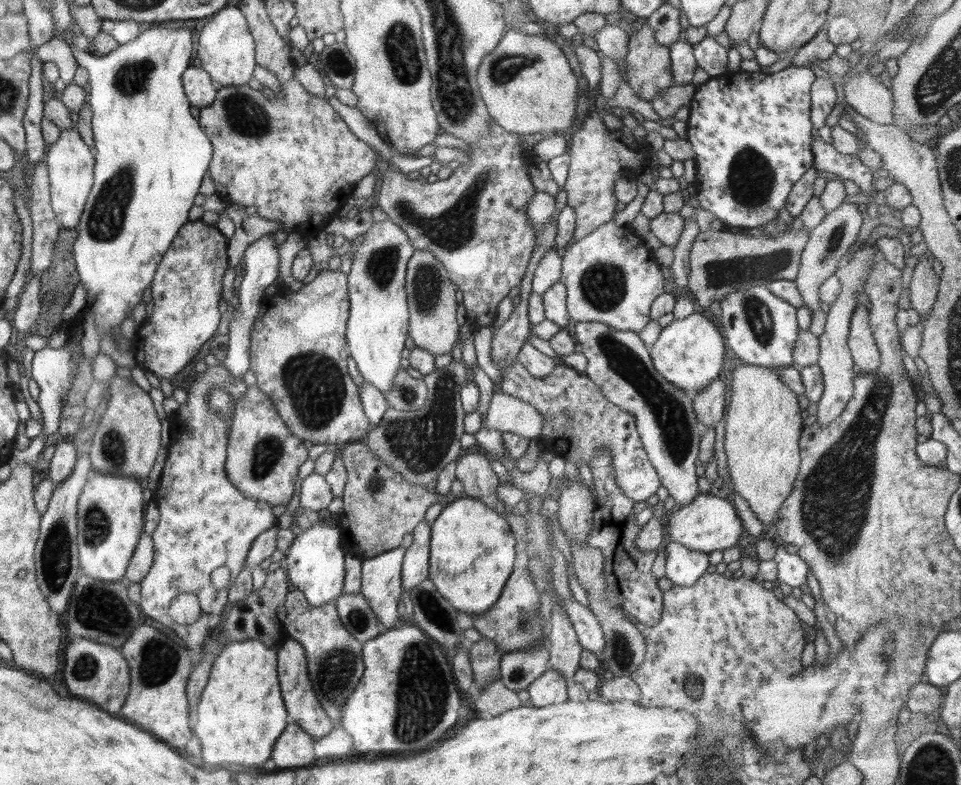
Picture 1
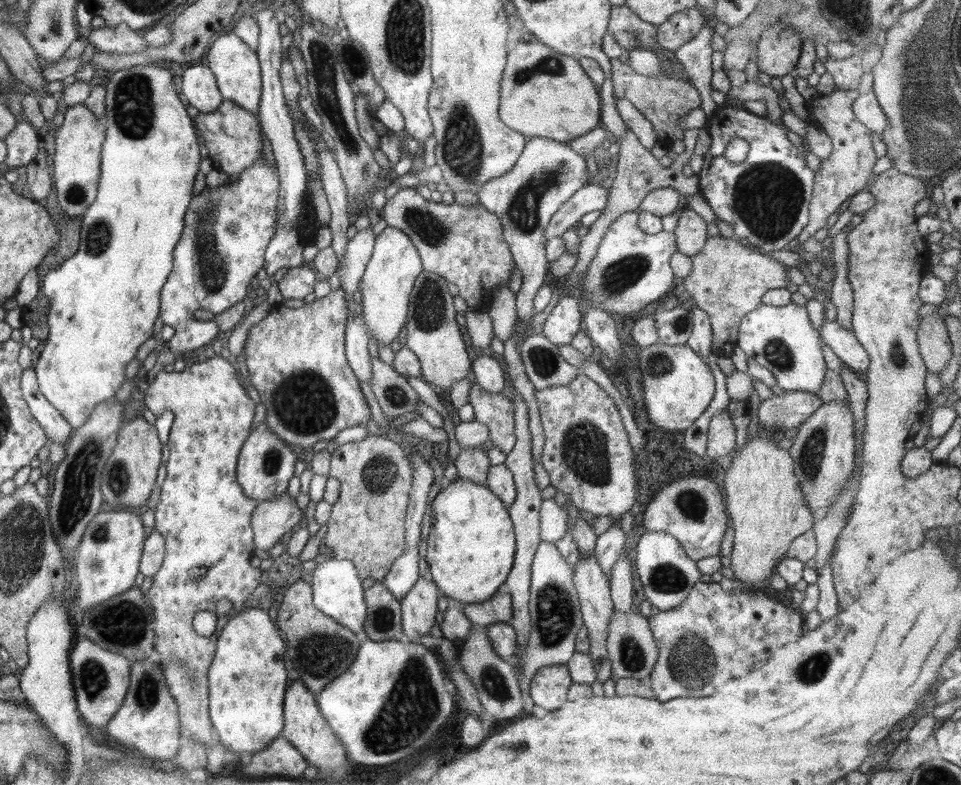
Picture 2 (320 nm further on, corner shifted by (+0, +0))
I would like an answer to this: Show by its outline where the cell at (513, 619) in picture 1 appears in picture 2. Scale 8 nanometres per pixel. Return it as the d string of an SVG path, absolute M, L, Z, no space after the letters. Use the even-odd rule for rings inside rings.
M497 591L483 603L467 603L464 608L466 618L472 626L485 629L492 623L508 623L513 619L512 597L509 592Z

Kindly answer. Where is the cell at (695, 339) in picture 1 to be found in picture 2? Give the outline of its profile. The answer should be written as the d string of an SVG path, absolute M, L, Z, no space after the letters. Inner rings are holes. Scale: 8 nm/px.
M658 342L643 348L639 355L645 411L650 422L663 431L681 431L683 434L704 414L715 395L711 368L687 344L670 346Z

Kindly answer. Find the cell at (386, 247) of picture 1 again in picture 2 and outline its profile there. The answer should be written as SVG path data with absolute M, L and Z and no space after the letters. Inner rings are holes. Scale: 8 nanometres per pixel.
M387 226L376 237L371 259L368 261L359 290L362 292L362 318L377 346L390 343L400 334L400 330L407 321L409 297L414 287L416 277L423 271L423 264L407 234L402 230Z

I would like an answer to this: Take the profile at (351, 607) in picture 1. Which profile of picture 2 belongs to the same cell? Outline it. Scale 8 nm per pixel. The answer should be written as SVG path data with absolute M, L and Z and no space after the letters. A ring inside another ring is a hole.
M380 582L364 591L367 621L364 624L365 639L373 642L394 640L406 642L401 618L401 602Z

